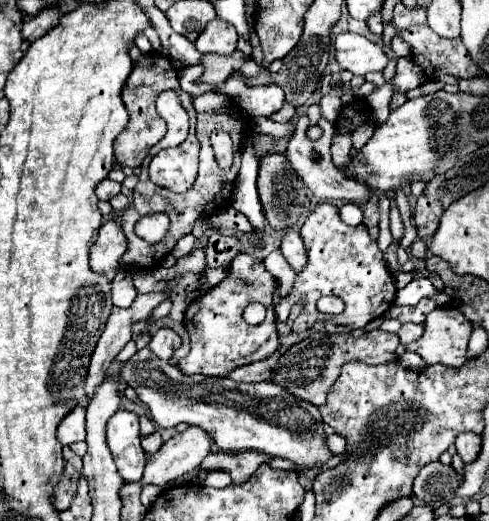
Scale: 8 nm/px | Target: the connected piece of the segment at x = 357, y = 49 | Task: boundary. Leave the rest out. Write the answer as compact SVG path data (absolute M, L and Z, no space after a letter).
M339 34L335 36L335 58L341 70L349 70L357 76L369 72L383 72L387 66L387 56L381 46L369 42L359 34Z

